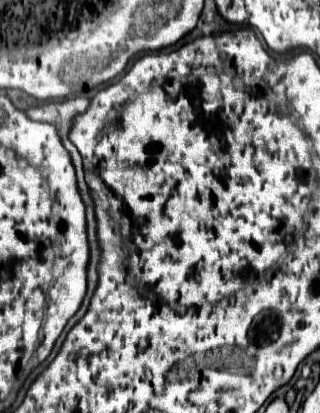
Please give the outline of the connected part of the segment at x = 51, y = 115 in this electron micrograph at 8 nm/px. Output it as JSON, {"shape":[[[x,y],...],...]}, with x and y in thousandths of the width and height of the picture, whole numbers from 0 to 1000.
{"shape":[[[241,232],[241,237],[209,237],[197,247],[153,247],[153,252],[109,257],[109,262],[84,266],[84,281],[97,291],[153,295],[153,300],[178,305],[197,354],[216,363],[216,373],[228,383],[228,402],[247,426],[259,426],[259,392],[253,392],[253,373],[241,368],[228,344],[216,344],[216,315],[228,305],[228,286],[241,286],[241,276],[259,276],[272,262],[278,262],[278,237]]]}

